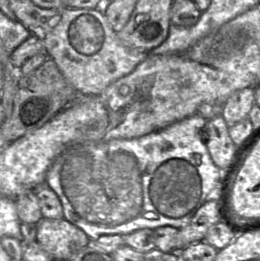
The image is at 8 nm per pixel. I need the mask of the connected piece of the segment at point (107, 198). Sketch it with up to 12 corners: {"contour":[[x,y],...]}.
{"contour":[[223,105],[74,145],[45,183],[95,241],[180,229],[215,199]]}

